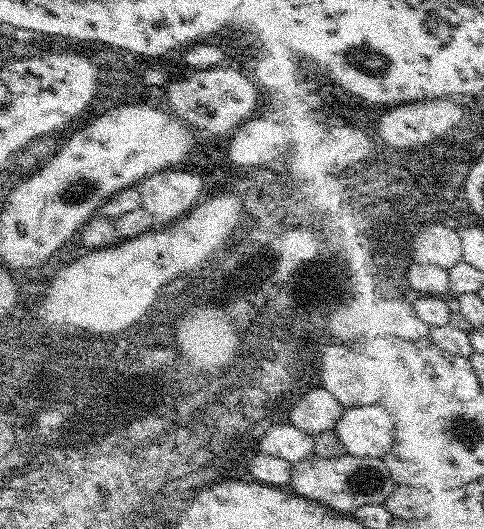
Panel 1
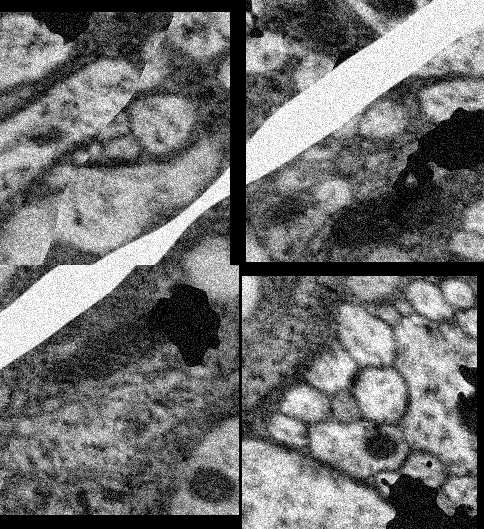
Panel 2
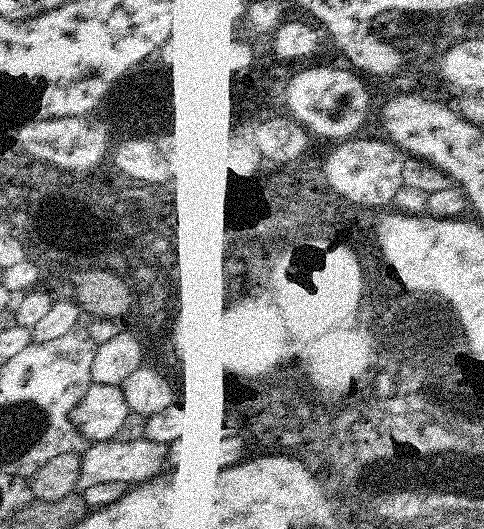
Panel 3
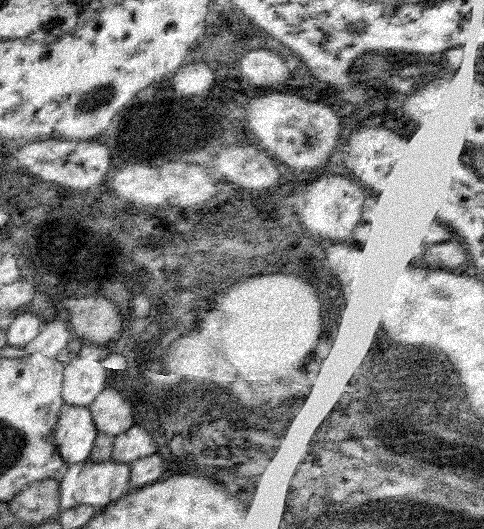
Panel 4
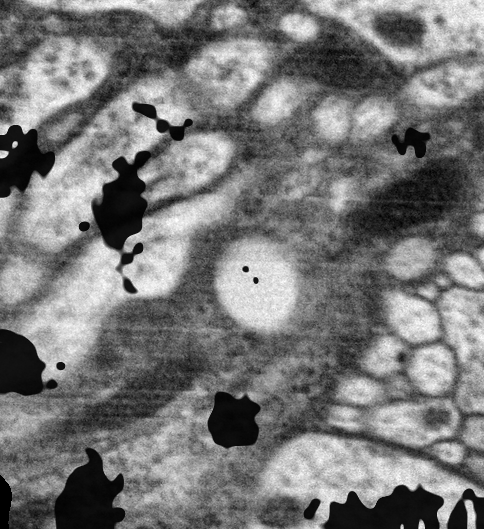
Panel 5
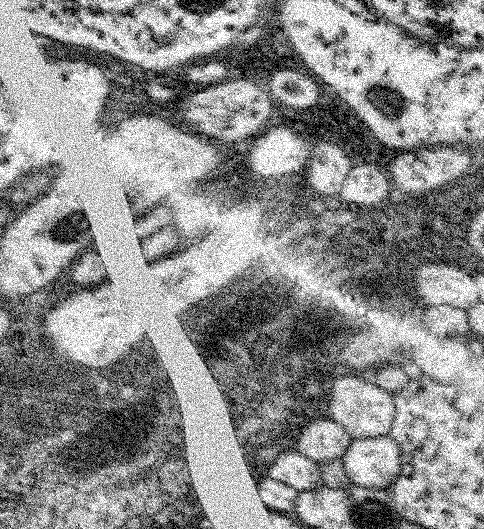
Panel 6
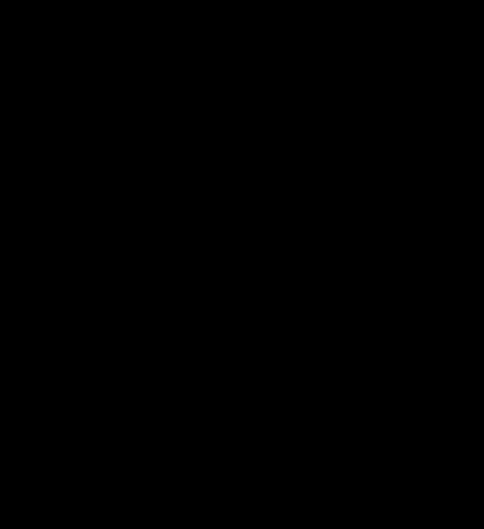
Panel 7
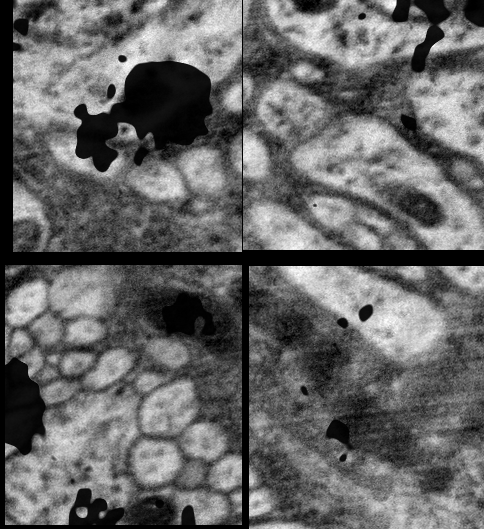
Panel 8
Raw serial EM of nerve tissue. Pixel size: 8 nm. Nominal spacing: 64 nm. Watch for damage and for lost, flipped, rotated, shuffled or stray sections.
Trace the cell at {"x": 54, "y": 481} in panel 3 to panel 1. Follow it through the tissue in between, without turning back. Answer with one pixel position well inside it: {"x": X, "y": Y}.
{"x": 408, "y": 503}

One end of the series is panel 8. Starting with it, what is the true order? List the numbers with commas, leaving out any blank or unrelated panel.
8, 6, 1, 2, 5, 4, 3

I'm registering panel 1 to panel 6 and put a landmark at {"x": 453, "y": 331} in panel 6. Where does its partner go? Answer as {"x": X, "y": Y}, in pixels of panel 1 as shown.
{"x": 429, "y": 291}

